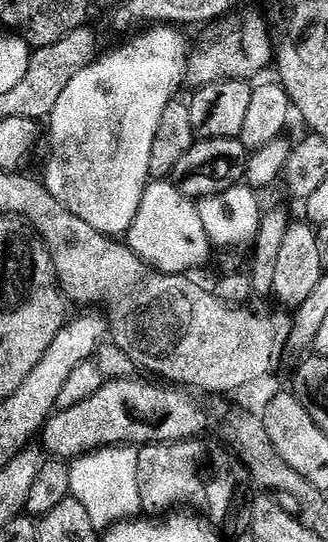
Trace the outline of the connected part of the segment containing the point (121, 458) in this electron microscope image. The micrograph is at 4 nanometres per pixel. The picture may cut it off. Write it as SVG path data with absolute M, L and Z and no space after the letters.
M133 445L101 447L75 459L67 471L69 495L85 504L93 519L101 520L108 510L111 521L135 517L143 511L138 484L139 449Z

